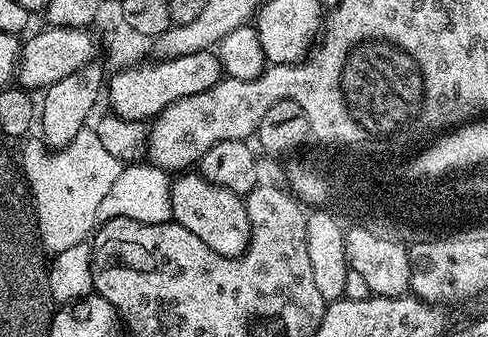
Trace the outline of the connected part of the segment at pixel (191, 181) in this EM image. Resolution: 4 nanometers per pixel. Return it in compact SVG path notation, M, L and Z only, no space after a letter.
M187 170L171 181L171 220L185 226L189 234L197 234L209 250L226 256L242 256L251 241L249 214L244 197L233 194L233 190L214 184L198 171Z

